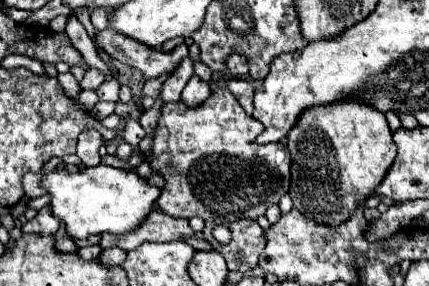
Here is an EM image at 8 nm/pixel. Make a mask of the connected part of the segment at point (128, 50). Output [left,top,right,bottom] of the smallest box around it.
[95,28,187,80]

